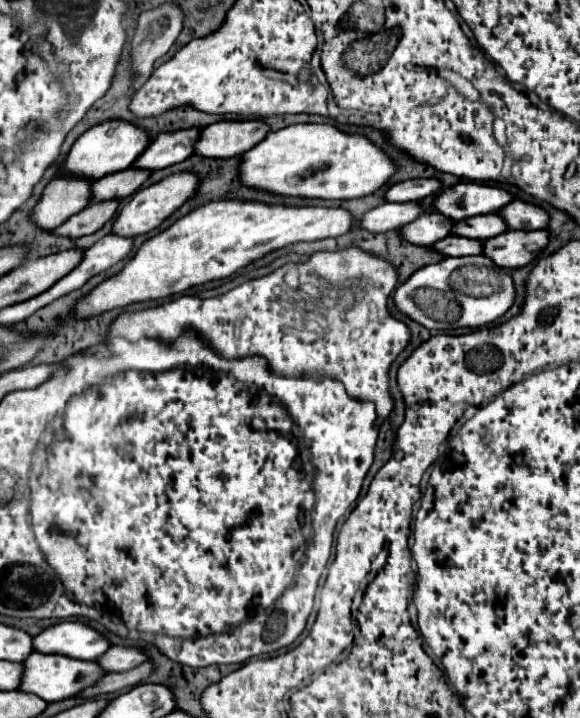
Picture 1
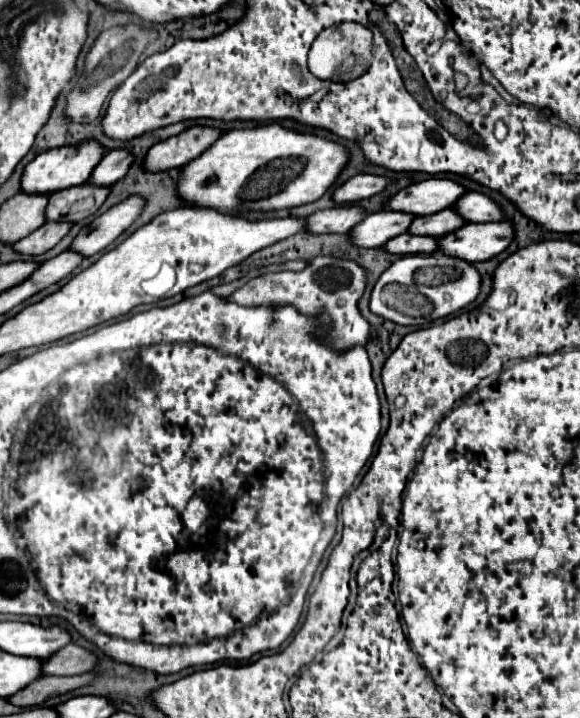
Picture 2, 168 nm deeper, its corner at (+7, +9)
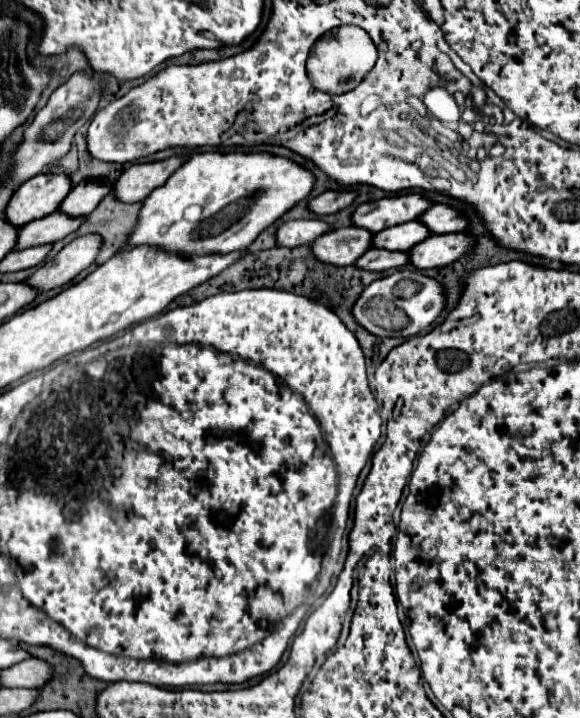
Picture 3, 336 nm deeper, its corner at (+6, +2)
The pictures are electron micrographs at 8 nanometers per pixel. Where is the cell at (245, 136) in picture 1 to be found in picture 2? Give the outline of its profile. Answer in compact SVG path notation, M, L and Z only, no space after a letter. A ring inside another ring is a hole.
M190 126L184 132L154 144L146 154L146 170L182 168L190 160L204 154L224 132L210 126Z

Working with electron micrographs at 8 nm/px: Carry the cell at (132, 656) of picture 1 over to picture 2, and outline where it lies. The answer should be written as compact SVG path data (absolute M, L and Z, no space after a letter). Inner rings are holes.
M68 644L44 662L48 676L76 676L90 672L98 666L98 656L78 644Z

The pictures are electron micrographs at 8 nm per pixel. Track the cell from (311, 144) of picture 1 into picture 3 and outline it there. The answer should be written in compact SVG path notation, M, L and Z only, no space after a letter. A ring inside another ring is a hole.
M199 153L199 155L193 155L179 169L175 169L175 173L167 179L165 185L161 185L147 199L143 199L135 229L129 233L125 245L119 249L119 253L129 251L139 245L157 247L167 253L181 253L187 257L191 253L205 255L205 253L245 251L265 227L275 223L295 203L307 199L313 183L315 183L315 177L307 169L303 169L301 165L297 165L289 159L273 157L269 153L227 153L227 155ZM189 205L201 207L199 223L191 223L183 217L183 211Z

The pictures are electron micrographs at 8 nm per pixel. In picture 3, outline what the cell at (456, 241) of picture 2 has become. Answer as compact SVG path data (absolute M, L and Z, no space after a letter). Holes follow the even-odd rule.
M445 233L445 235L431 235L427 241L413 245L407 251L409 261L415 269L433 269L443 267L457 261L475 245L475 239L465 233Z

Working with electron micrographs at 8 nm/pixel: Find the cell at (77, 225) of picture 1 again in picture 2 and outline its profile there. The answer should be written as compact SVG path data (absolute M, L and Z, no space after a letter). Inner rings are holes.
M44 222L38 230L34 230L32 234L28 234L26 238L22 238L20 242L14 244L14 250L22 252L22 254L30 254L30 256L38 256L48 252L52 246L56 246L72 228L72 222Z

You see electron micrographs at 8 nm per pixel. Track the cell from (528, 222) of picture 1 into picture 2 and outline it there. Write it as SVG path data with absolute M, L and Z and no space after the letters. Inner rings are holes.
M466 192L456 204L454 210L460 212L468 222L500 222L504 212L496 200L480 192Z

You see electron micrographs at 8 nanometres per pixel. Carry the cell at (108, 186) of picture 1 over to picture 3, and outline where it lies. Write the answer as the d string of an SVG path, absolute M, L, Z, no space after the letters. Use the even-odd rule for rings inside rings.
M55 211L43 219L31 221L29 225L23 225L23 229L19 229L15 251L29 249L35 245L45 245L45 243L55 243L67 237L69 233L73 233L75 229L79 229L81 223L83 223L83 217L71 219L61 211Z

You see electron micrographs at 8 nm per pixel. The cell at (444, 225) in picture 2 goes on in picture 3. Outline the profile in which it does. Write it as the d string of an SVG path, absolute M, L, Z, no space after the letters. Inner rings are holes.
M409 221L403 225L395 225L391 229L383 229L383 233L375 233L371 247L387 249L387 251L409 251L413 245L429 237L429 231L419 221Z

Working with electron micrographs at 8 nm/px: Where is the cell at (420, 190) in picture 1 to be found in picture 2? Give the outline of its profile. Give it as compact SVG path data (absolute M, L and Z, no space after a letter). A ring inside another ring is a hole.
M358 174L358 176L350 178L348 182L344 182L340 188L336 188L332 198L336 204L350 204L350 202L370 198L374 194L380 194L388 184L390 184L390 180L384 176Z

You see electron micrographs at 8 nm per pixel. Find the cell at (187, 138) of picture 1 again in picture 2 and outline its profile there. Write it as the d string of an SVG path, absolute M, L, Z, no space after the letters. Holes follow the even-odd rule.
M116 148L100 160L100 164L94 168L90 180L98 186L112 186L114 182L118 182L120 178L126 176L126 170L130 170L132 162L134 162L134 156L130 150Z

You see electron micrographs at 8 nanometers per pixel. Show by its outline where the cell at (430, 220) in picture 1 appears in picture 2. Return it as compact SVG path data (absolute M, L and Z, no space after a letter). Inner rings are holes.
M394 210L374 212L350 230L350 240L356 246L378 248L378 246L384 246L388 240L400 234L406 234L412 220L414 220L412 214L402 214Z

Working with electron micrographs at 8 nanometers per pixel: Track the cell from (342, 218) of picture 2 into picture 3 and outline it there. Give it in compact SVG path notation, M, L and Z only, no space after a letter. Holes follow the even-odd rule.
M319 219L287 221L279 225L275 239L279 247L299 247L299 245L311 245L319 235L327 231L329 231L329 225Z

